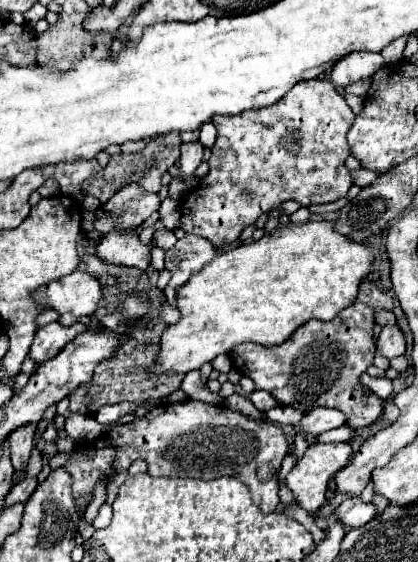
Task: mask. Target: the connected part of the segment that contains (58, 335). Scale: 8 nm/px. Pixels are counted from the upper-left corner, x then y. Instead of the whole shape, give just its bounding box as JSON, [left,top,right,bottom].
[29,322,88,364]

